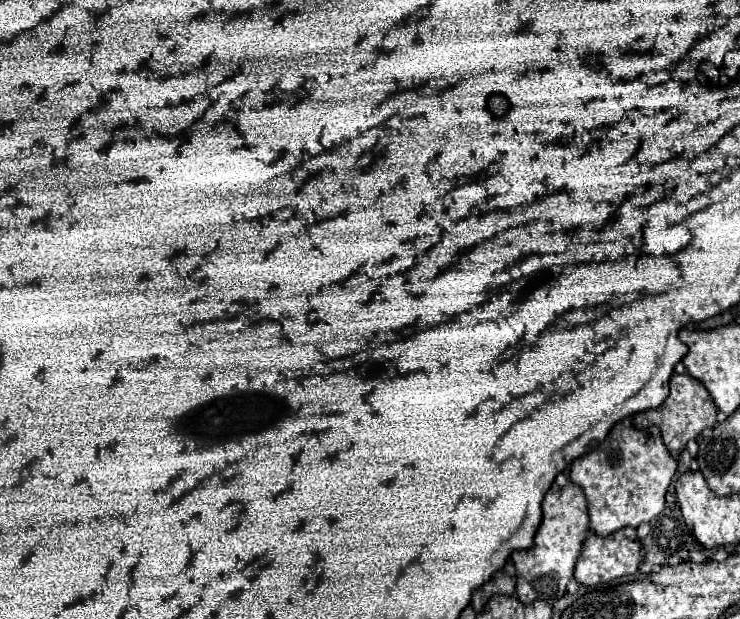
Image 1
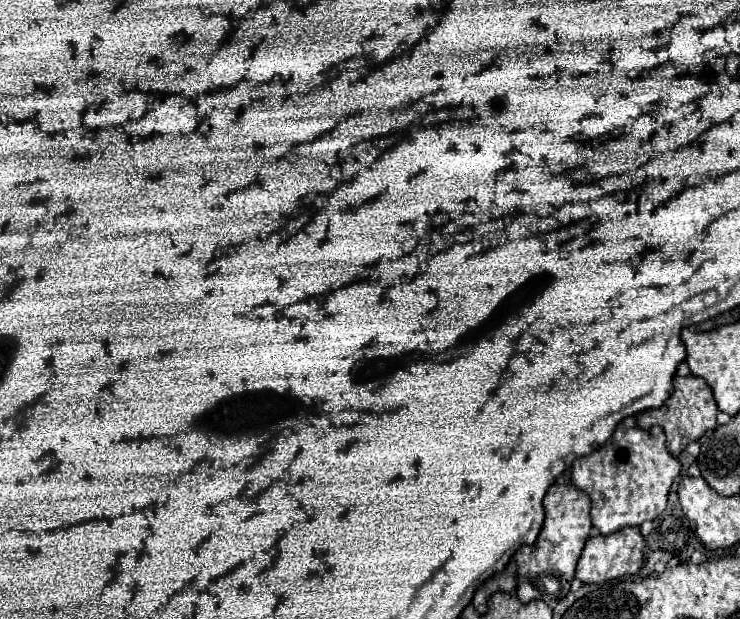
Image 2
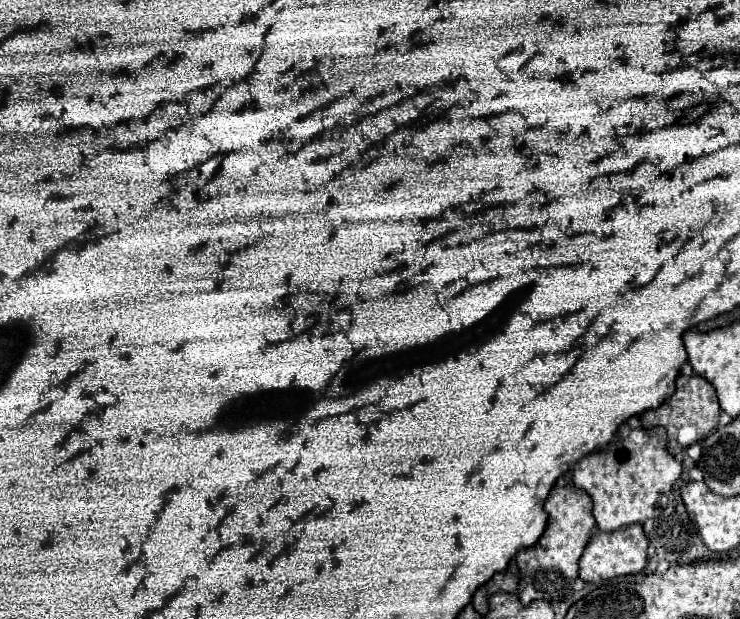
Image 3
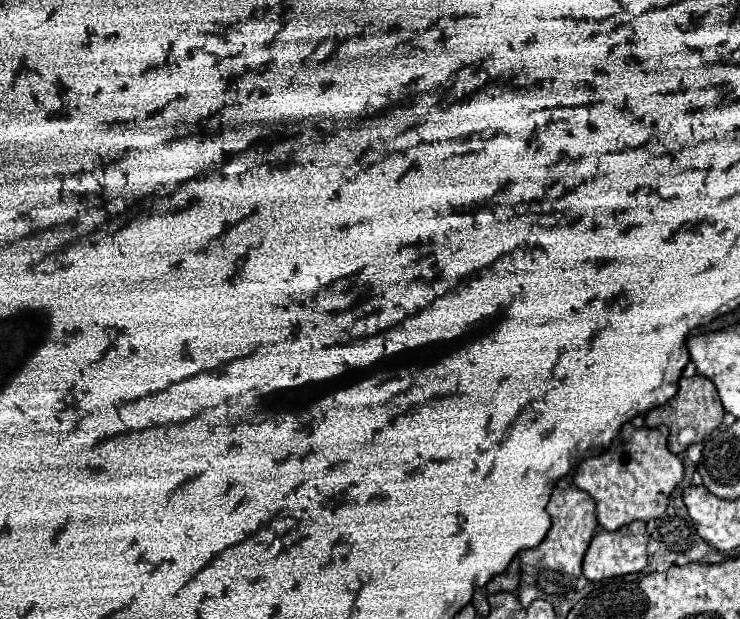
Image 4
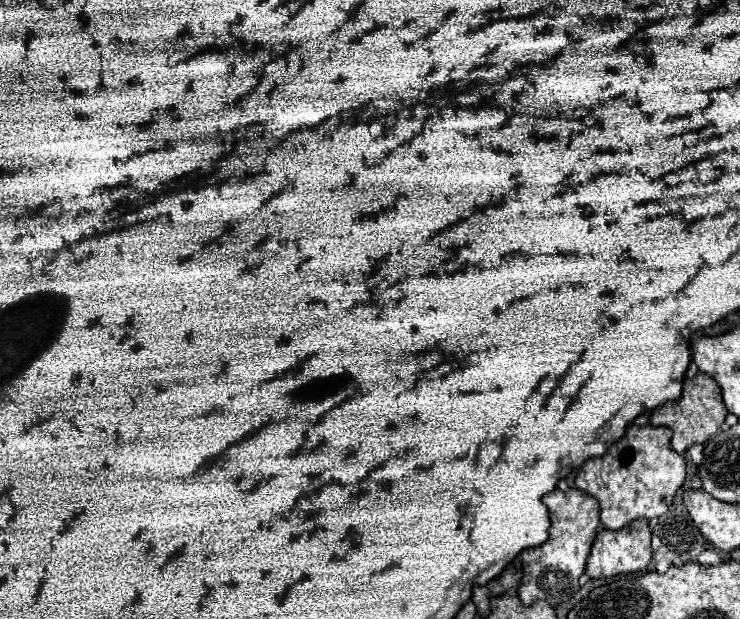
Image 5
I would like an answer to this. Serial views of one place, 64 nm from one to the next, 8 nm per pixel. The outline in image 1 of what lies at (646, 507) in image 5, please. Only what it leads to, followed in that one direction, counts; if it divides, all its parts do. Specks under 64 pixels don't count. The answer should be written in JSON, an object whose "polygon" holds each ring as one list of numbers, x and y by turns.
{"polygon":[[616,424,608,432,608,436,604,438,604,444,600,444,596,450,576,458,570,464,570,480,574,484,578,484,586,494,590,528,600,536,608,536,624,526,638,528,642,522,650,522,654,516,658,516,664,510,664,496,666,496,666,490,672,482,676,468,678,468,678,462,666,450,660,430,656,426,646,428,646,430,638,430,632,426,626,428,622,424]]}

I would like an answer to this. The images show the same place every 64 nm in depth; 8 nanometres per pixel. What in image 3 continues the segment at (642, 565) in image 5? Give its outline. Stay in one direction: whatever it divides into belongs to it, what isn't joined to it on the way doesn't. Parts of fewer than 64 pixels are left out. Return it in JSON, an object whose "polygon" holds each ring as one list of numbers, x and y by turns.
{"polygon":[[642,524,624,526,612,534,598,532,590,538,588,546,580,556,580,578,584,582,602,582,614,576,638,574,646,564,646,548,648,548,648,538,642,530]]}

